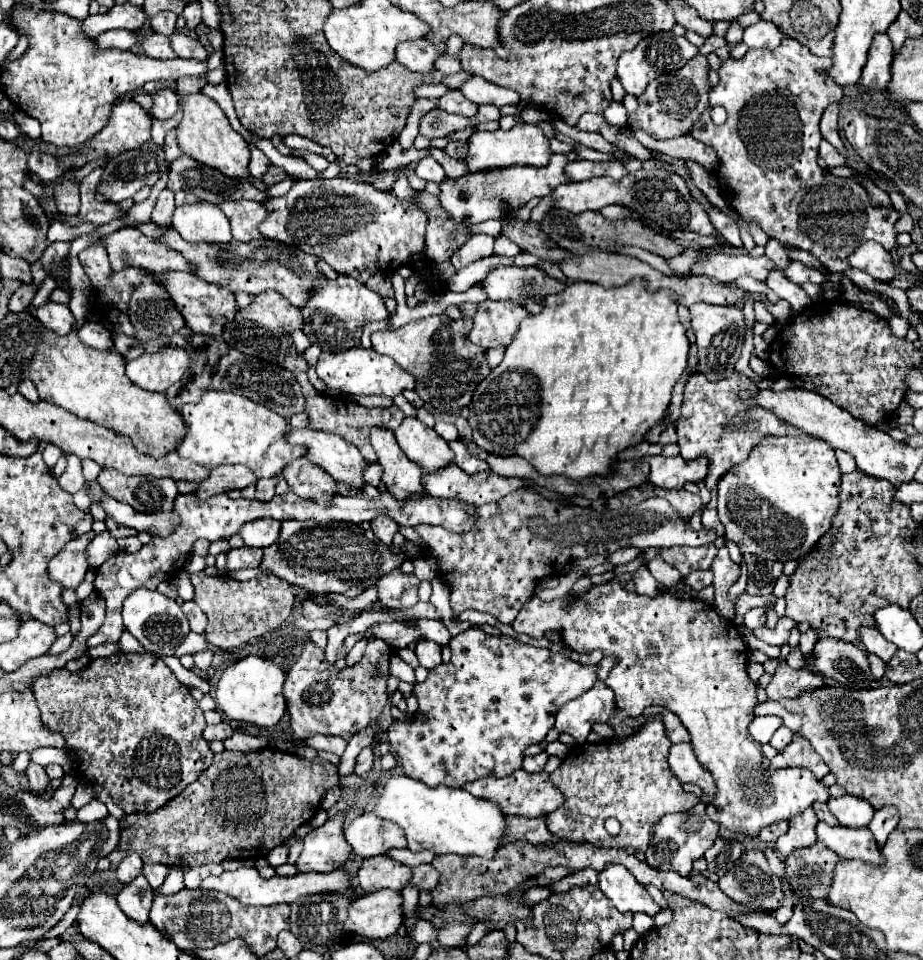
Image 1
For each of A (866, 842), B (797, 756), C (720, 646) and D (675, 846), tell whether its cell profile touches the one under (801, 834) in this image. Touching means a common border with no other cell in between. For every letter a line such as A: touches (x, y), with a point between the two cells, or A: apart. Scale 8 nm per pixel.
A: touches (815, 831)
B: apart
C: touches (800, 812)
D: apart

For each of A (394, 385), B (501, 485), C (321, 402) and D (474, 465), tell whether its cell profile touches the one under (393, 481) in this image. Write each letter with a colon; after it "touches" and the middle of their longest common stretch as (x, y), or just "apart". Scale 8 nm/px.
A: apart
B: touches (423, 483)
C: touches (370, 440)
D: apart

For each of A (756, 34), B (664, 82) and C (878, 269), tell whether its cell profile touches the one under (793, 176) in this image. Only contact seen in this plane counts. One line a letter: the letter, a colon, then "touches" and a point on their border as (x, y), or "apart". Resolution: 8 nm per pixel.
A: touches (767, 47)
B: touches (703, 111)
C: touches (862, 244)

